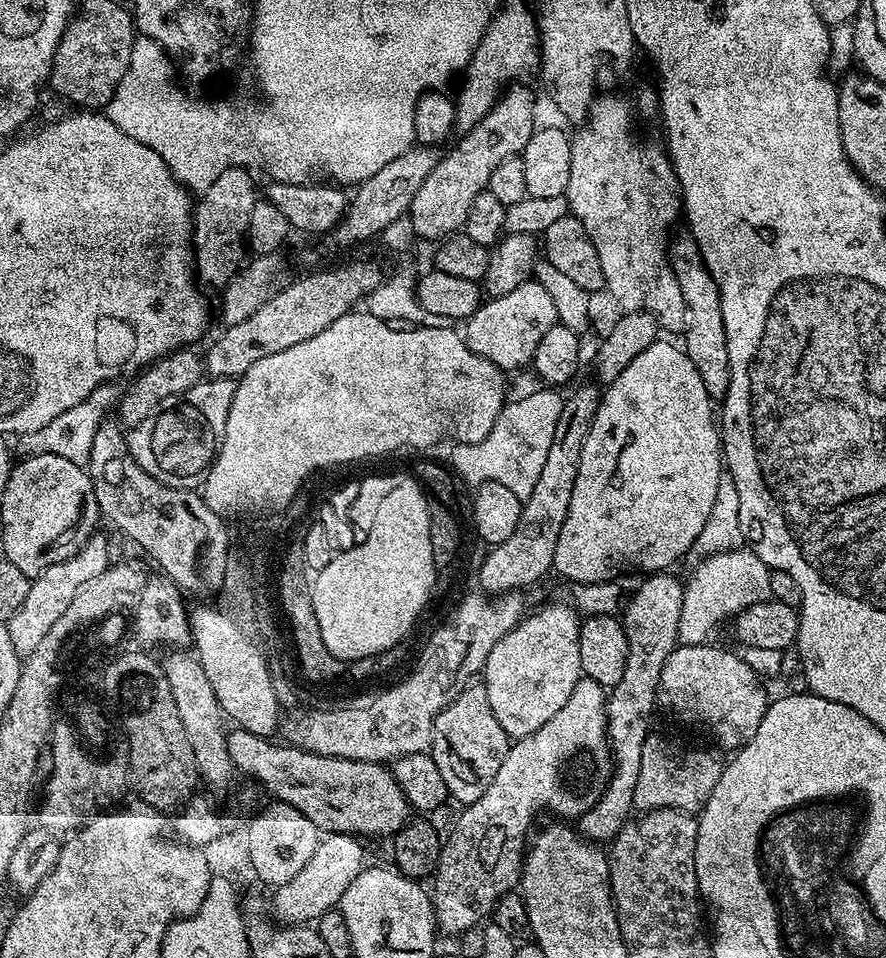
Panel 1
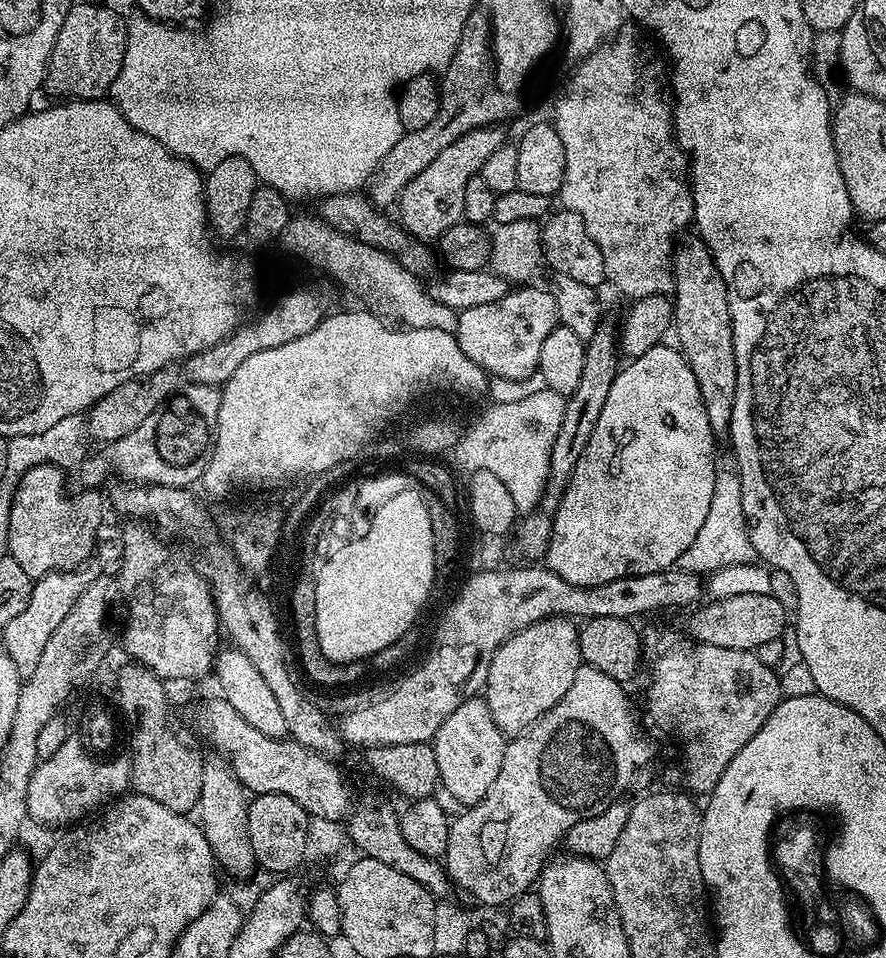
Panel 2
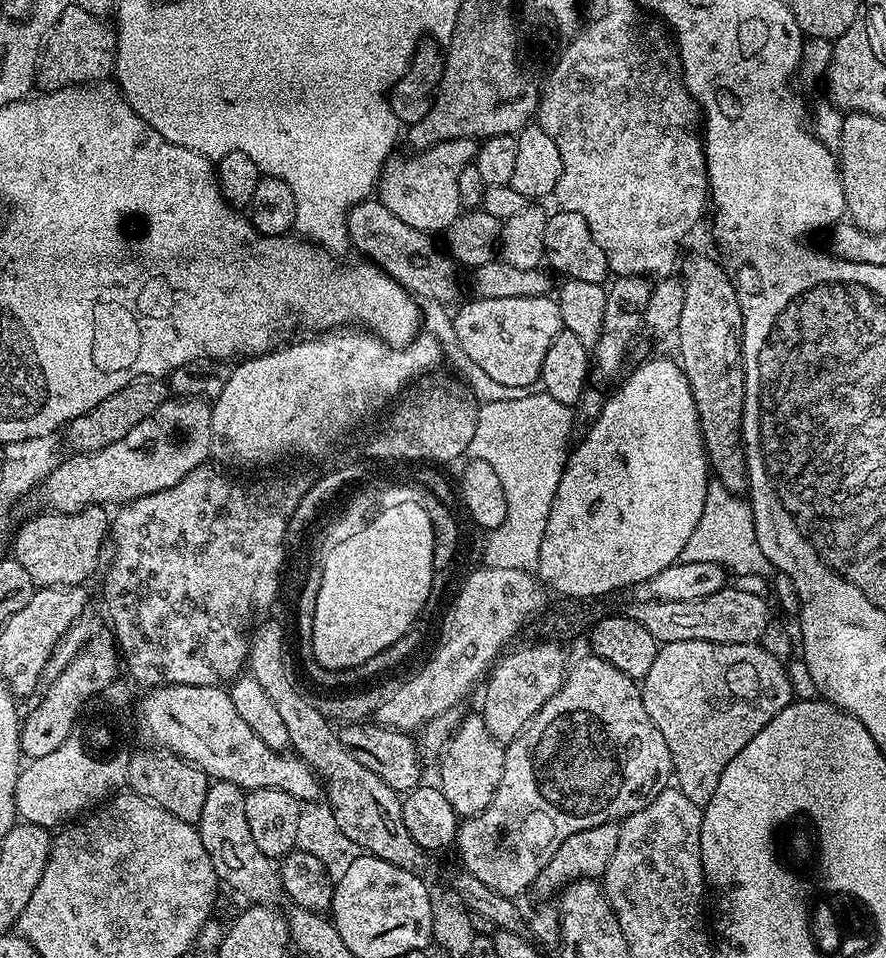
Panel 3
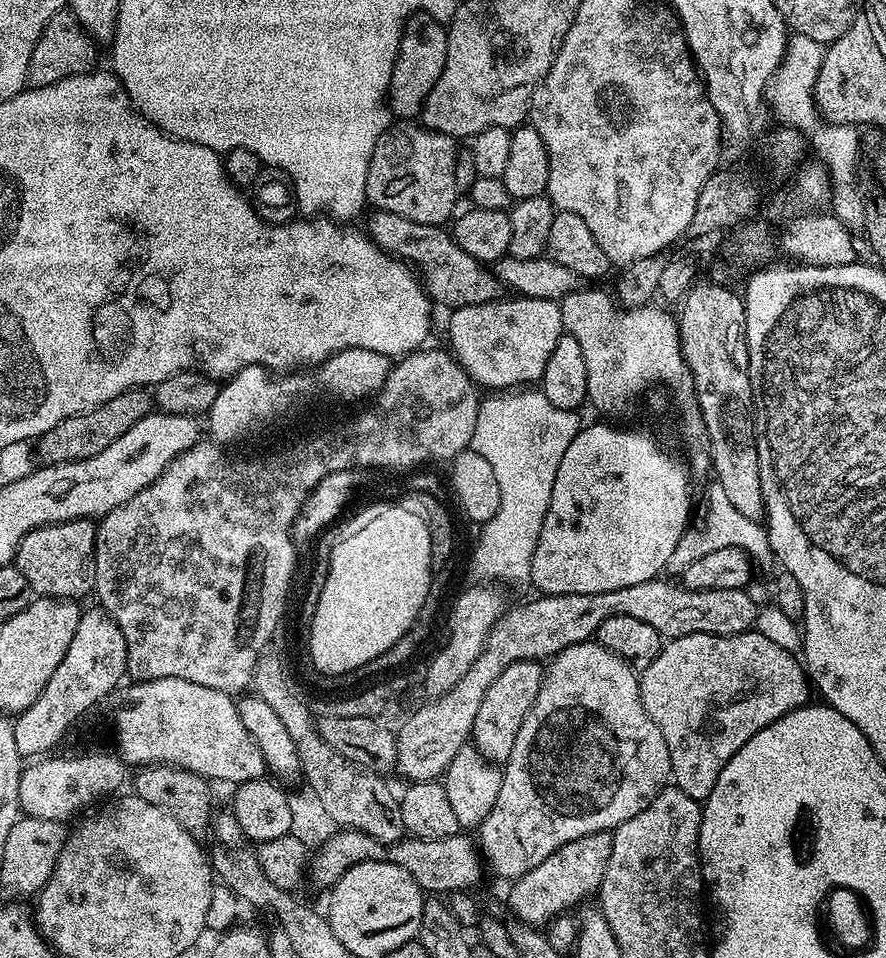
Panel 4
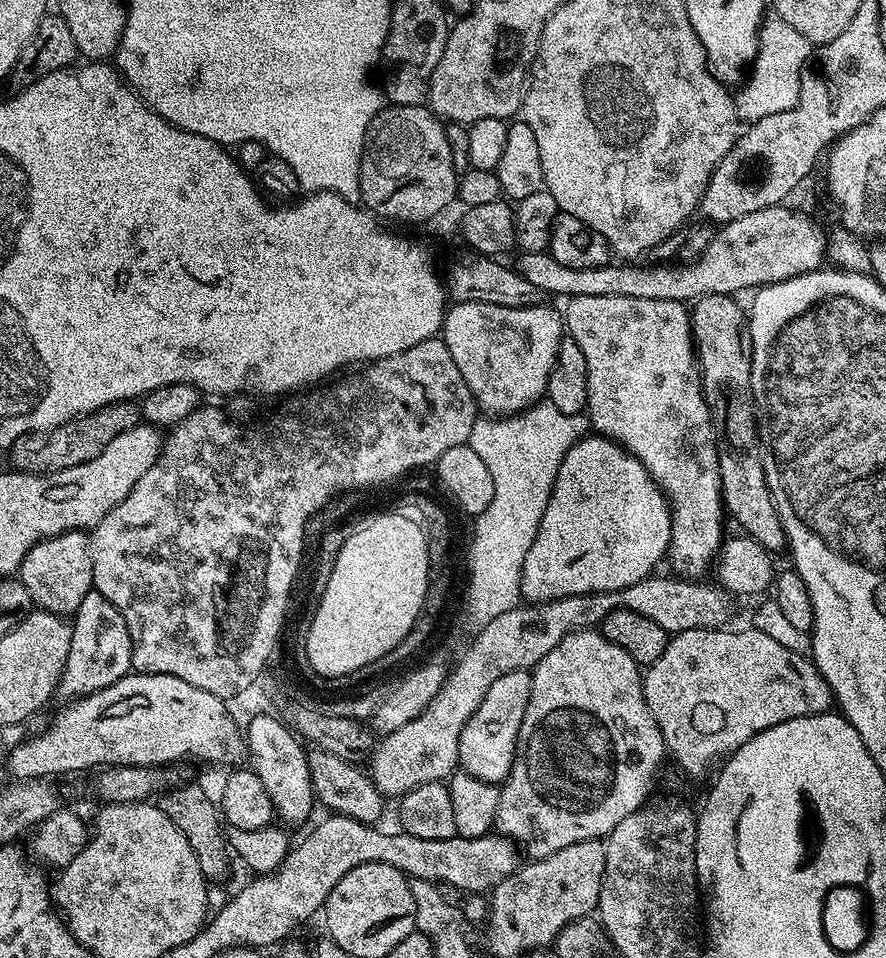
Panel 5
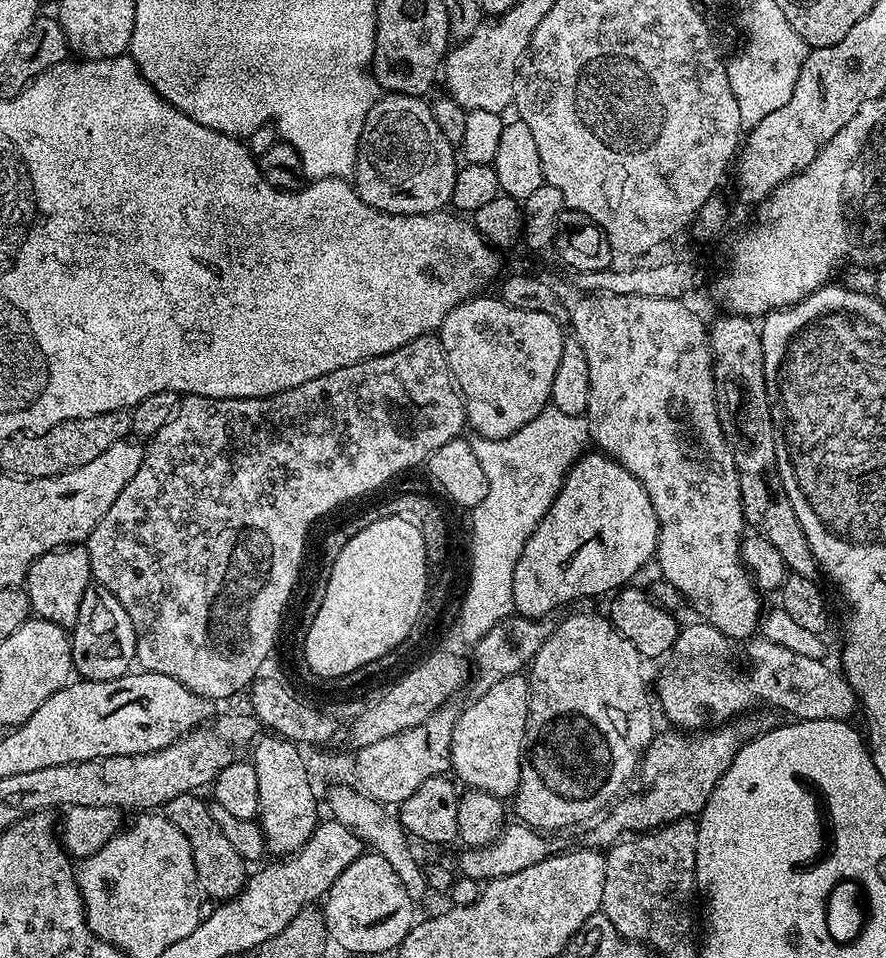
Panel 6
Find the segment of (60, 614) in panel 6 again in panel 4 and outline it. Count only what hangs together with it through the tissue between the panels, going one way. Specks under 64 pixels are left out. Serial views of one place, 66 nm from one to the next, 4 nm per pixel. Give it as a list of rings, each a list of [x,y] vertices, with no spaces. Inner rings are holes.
[[[67,520],[30,530],[30,534],[26,534],[18,546],[14,563],[18,570],[22,570],[22,575],[26,577],[26,582],[30,582],[37,597],[83,601],[83,596],[91,597],[96,587],[96,524],[91,520]]]

